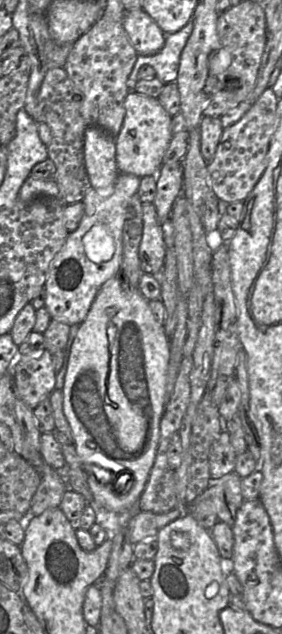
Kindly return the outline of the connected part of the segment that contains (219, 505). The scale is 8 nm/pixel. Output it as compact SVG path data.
M232 472L209 487L187 506L189 513L215 513L219 521L232 527L236 512L243 503L242 478Z

